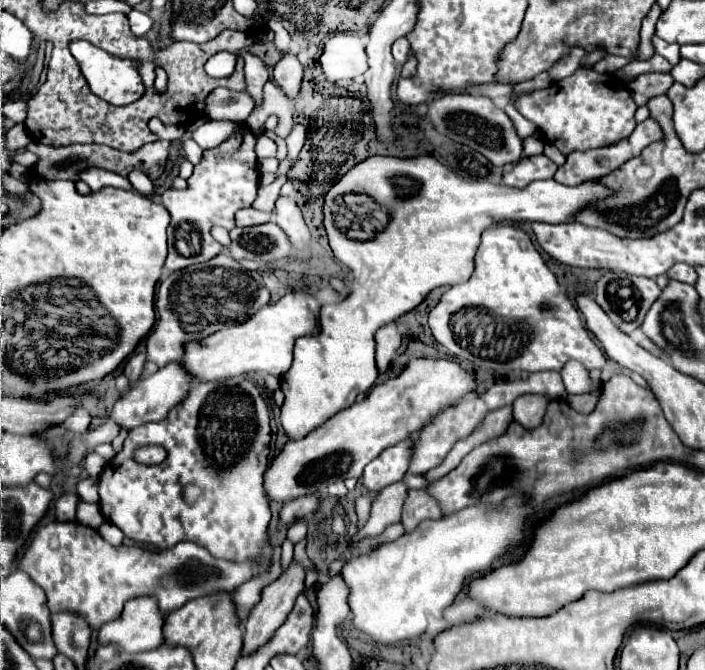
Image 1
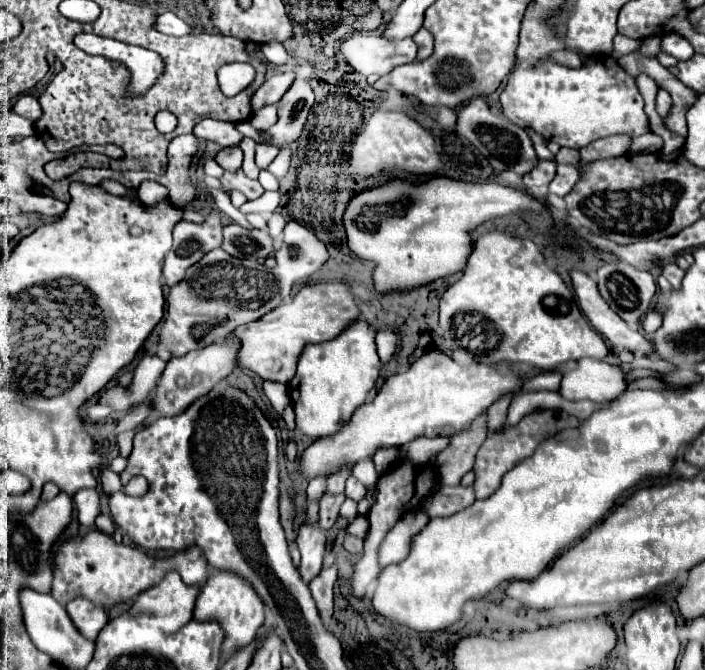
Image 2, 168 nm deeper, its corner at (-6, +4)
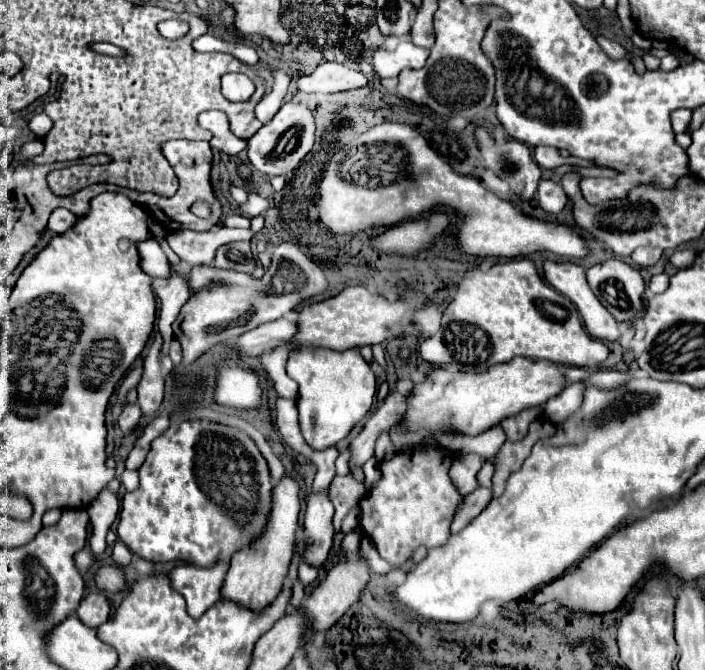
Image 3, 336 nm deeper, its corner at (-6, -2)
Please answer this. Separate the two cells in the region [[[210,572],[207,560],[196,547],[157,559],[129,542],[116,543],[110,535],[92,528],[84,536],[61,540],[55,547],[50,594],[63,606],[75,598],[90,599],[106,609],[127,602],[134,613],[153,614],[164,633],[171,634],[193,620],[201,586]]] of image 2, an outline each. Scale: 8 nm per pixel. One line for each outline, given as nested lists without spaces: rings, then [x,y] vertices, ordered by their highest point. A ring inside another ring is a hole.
[[[92,528],[84,536],[61,540],[55,547],[50,594],[63,606],[75,598],[87,598],[108,609],[122,602],[131,603],[170,570],[176,570],[184,584],[197,586],[205,584],[211,572],[207,560],[196,547],[176,552],[172,557],[157,559],[129,542],[116,543],[110,535]]]
[[[170,570],[131,601],[130,611],[153,614],[164,633],[176,633],[193,620],[200,589],[201,586],[184,584],[179,573]]]

